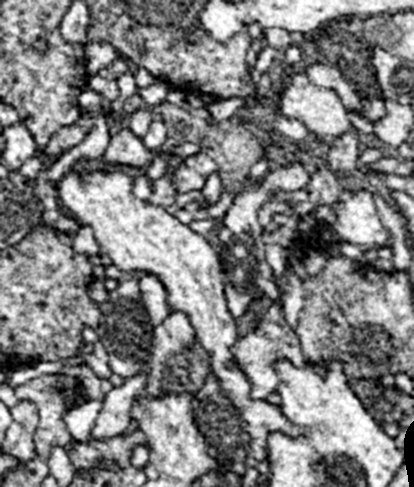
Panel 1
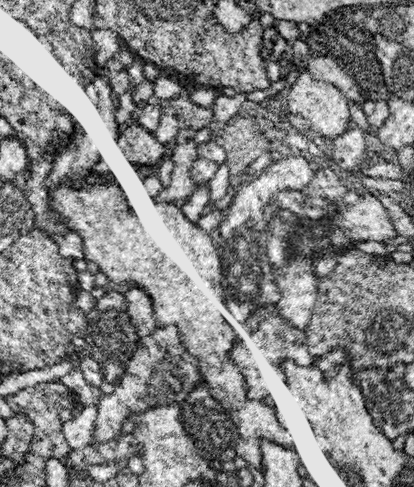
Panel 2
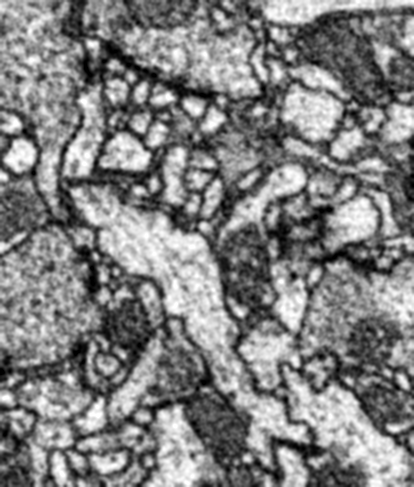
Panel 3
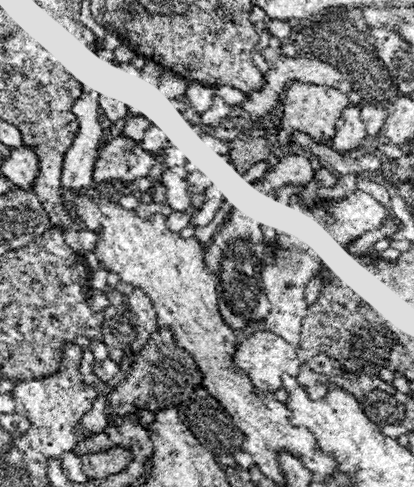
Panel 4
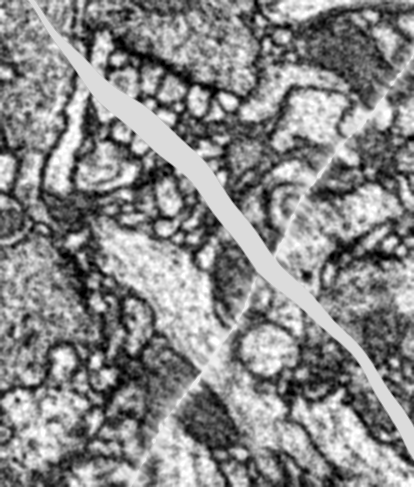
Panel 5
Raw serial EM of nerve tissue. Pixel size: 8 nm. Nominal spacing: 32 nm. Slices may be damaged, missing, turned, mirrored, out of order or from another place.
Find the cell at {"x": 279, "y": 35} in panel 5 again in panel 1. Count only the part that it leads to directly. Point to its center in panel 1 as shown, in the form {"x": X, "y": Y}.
{"x": 279, "y": 39}

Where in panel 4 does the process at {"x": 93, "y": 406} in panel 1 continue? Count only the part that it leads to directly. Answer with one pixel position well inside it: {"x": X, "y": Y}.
{"x": 97, "y": 420}

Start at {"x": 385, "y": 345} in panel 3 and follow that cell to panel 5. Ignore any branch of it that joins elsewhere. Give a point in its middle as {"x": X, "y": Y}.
{"x": 411, "y": 305}

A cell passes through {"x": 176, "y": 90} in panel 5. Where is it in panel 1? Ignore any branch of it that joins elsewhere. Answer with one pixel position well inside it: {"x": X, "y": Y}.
{"x": 157, "y": 94}

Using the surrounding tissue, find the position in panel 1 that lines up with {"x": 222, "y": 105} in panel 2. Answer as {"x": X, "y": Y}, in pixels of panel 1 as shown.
{"x": 213, "y": 113}

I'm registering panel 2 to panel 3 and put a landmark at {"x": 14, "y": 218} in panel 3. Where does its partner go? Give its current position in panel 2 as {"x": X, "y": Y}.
{"x": 2, "y": 225}

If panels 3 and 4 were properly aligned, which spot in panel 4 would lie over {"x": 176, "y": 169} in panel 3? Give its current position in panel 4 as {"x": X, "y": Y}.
{"x": 175, "y": 172}

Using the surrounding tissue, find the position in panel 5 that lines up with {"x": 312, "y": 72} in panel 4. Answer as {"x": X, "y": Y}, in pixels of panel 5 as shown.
{"x": 314, "y": 77}

